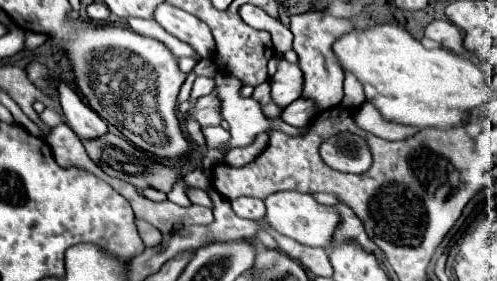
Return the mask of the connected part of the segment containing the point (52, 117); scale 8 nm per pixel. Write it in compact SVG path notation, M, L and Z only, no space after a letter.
M45 108L39 116L41 116L41 120L43 120L47 126L51 126L51 128L55 128L55 126L59 126L59 124L65 122L63 114L57 112L57 110L53 110L53 108Z

